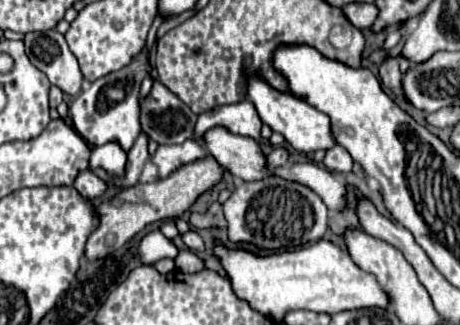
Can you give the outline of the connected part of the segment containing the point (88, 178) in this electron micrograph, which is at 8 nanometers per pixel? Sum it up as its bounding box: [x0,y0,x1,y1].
[74,170,108,198]

